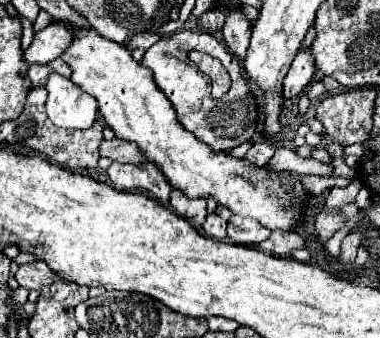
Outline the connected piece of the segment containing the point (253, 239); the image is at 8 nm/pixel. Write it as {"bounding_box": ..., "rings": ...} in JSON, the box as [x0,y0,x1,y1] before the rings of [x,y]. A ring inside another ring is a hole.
{"bounding_box":[228,216,268,246],"rings":[[[232,216],[228,222],[228,240],[240,246],[256,246],[268,238],[268,230],[260,222],[244,216]]]}

